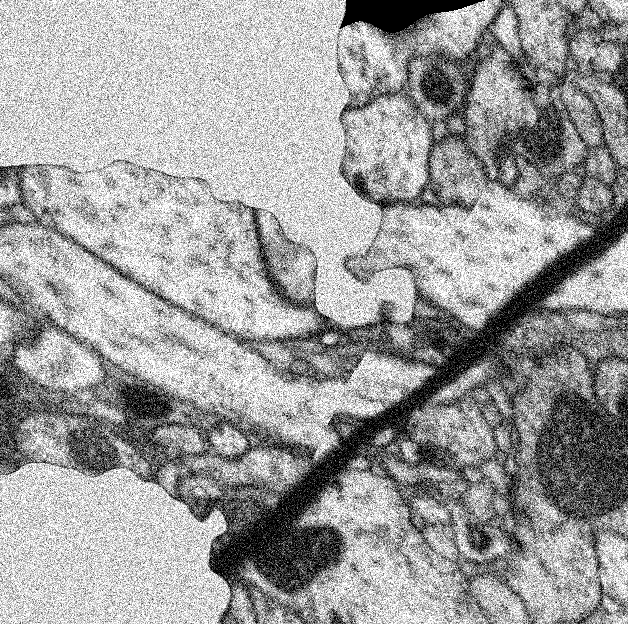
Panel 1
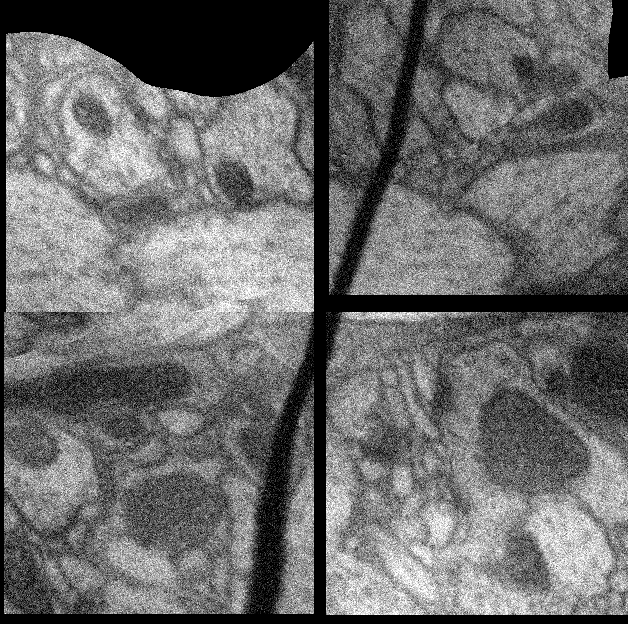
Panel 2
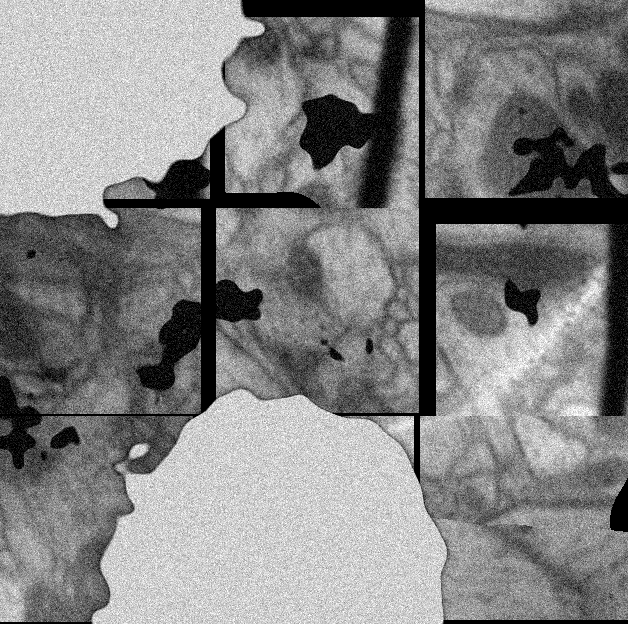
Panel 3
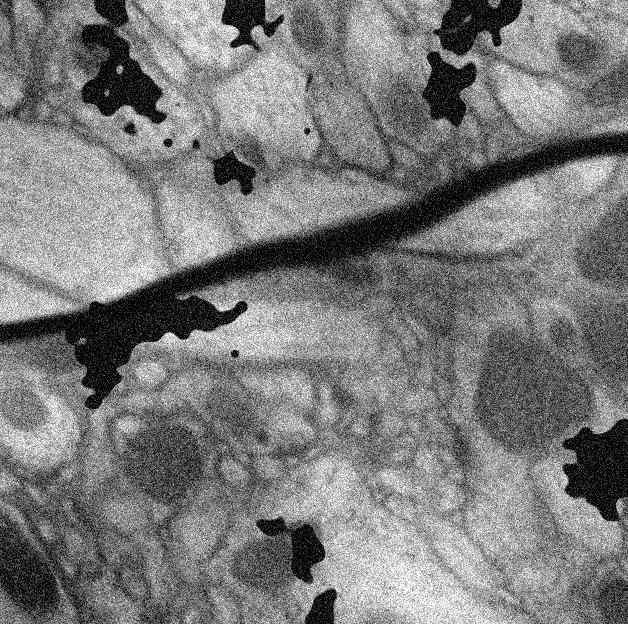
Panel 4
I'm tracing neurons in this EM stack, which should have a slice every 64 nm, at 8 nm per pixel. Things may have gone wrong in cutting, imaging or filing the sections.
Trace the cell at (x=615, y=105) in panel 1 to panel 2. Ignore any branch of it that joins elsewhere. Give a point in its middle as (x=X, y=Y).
(x=422, y=81)

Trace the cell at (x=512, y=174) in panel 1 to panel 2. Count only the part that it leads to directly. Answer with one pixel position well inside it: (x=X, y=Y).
(x=337, y=117)

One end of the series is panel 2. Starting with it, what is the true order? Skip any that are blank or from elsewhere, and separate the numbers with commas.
2, 3, 4, 1

